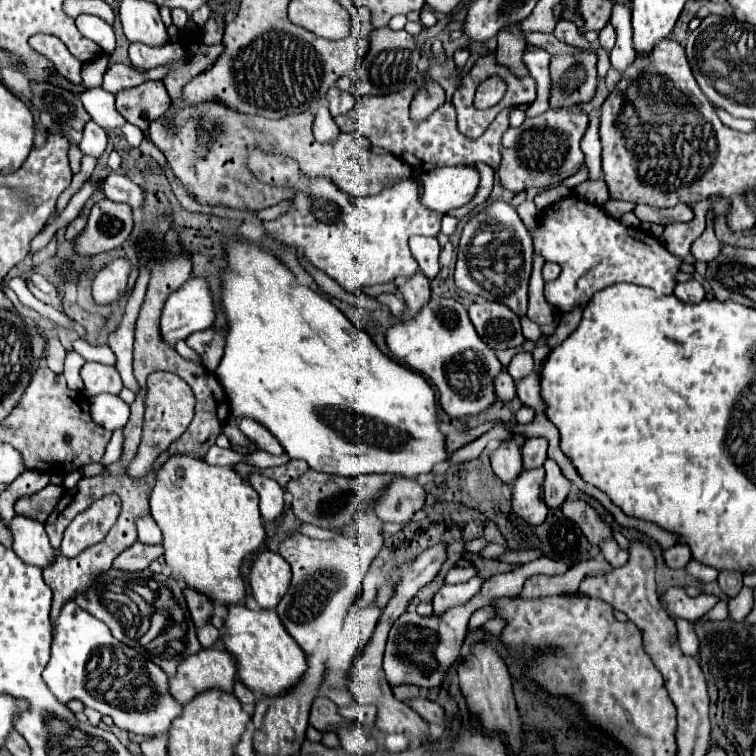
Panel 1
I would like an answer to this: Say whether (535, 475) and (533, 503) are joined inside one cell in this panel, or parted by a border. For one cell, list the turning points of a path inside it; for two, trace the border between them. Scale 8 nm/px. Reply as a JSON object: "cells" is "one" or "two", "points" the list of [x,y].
{"cells":"one","points":[[525,490]]}

